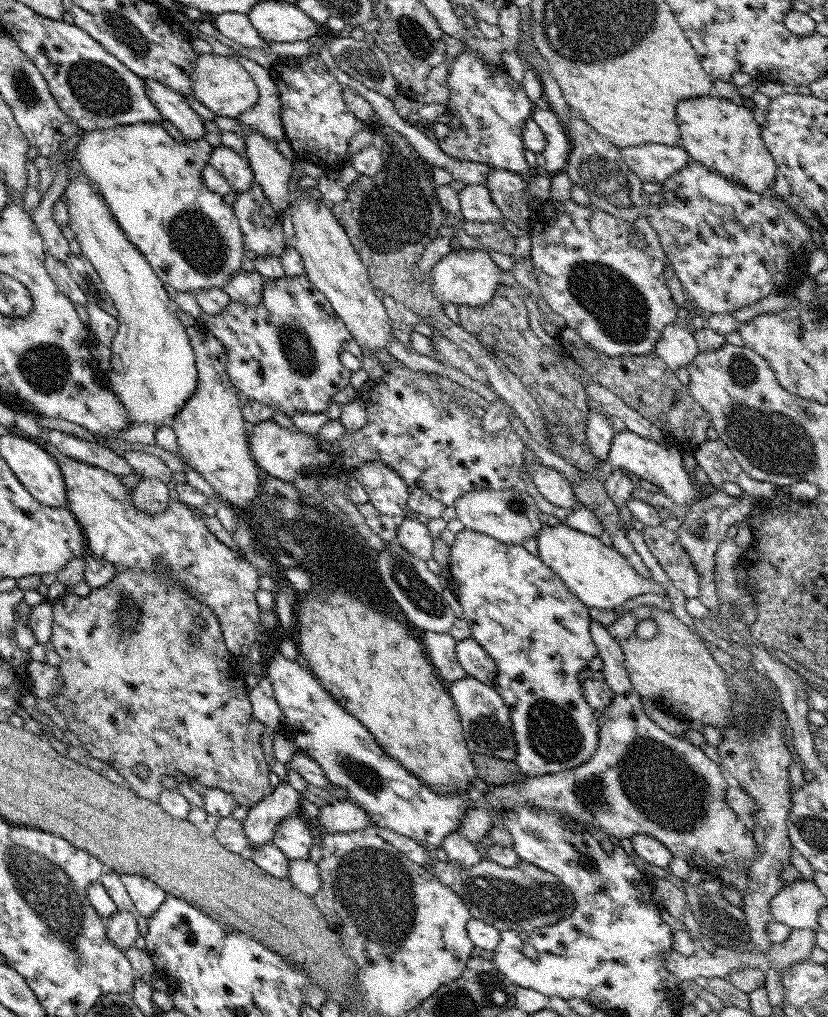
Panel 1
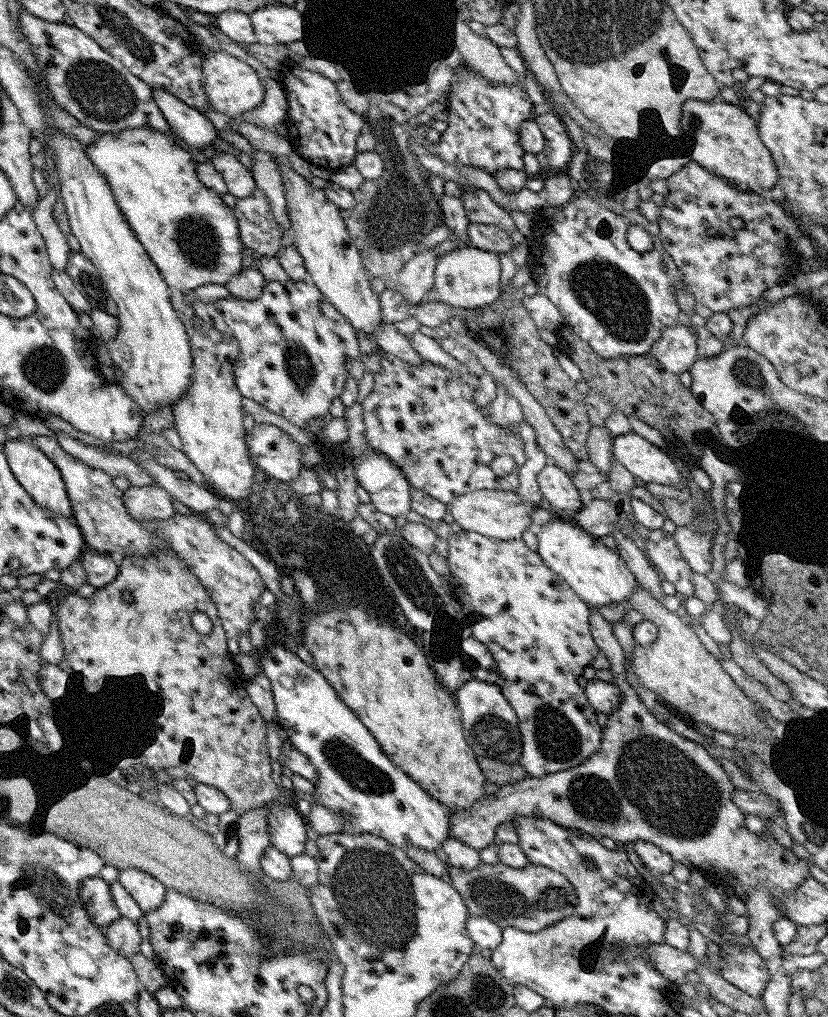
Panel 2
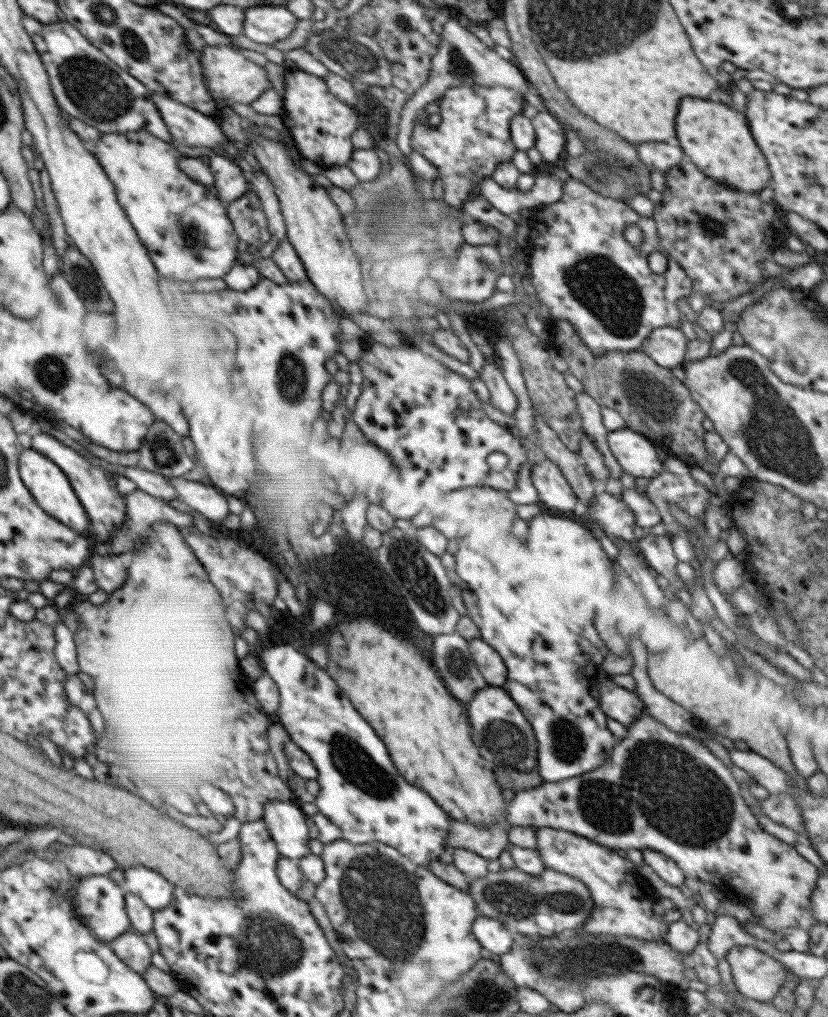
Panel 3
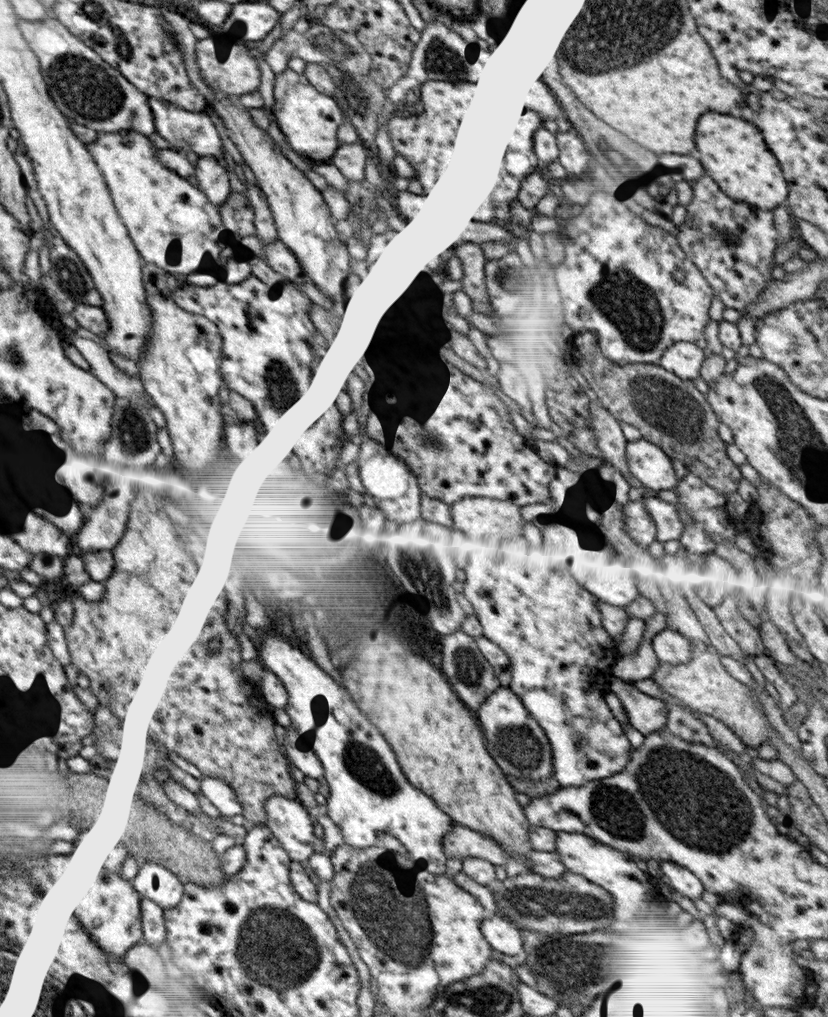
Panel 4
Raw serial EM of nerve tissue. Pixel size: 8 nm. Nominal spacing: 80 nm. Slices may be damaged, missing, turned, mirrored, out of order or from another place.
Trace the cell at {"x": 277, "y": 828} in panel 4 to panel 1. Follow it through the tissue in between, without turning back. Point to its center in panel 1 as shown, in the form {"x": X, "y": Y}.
{"x": 292, "y": 836}

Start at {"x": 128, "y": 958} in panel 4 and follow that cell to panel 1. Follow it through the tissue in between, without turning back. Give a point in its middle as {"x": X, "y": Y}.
{"x": 123, "y": 927}

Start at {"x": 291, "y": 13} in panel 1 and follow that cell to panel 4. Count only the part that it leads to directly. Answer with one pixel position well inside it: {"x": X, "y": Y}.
{"x": 252, "y": 22}

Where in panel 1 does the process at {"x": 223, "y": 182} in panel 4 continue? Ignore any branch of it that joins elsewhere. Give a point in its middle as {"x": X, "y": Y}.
{"x": 239, "y": 174}

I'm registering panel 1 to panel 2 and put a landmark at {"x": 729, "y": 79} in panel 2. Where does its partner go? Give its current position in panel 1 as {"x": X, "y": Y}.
{"x": 729, "y": 79}

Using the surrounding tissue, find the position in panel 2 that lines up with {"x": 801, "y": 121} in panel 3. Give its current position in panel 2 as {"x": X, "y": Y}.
{"x": 809, "y": 125}

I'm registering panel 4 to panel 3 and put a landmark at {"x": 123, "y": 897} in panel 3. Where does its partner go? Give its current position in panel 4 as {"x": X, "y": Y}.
{"x": 134, "y": 901}

